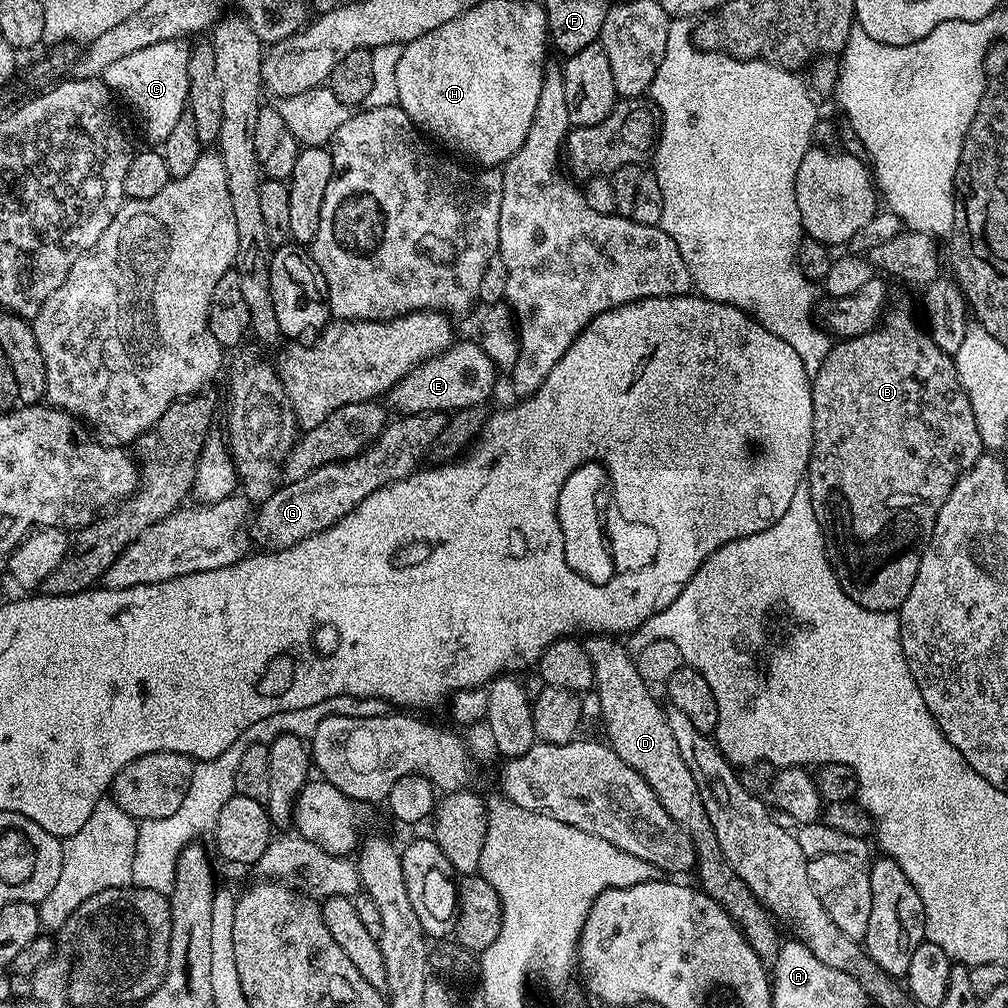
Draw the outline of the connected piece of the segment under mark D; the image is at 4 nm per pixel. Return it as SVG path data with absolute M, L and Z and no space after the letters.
M592 634L583 641L585 650L592 663L592 679L594 693L600 703L600 716L604 719L604 732L607 743L654 790L658 802L662 802L662 810L674 818L674 822L690 838L696 848L695 871L700 872L698 887L714 902L718 902L728 911L732 921L740 927L740 933L750 942L754 954L765 962L775 960L782 943L782 936L772 929L773 921L759 900L738 878L736 871L726 862L722 854L722 846L718 846L718 838L714 834L714 826L710 826L710 818L706 814L706 806L702 806L702 794L698 794L698 782L694 782L694 774L682 762L682 754L678 754L678 742L674 742L674 734L670 734L670 726L665 709L660 709L658 701L652 697L653 689L645 684L638 674L633 653L629 652L619 639L608 634Z

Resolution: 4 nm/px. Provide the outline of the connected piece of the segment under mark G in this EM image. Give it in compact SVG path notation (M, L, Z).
M417 412L415 414L404 414L399 418L396 418L396 421L385 423L384 429L382 430L382 434L376 439L375 442L369 444L364 451L358 453L356 456L351 456L350 458L346 458L345 460L335 460L334 462L330 462L329 464L324 464L318 470L314 470L309 474L306 478L302 478L301 480L293 480L287 486L288 488L280 488L277 490L273 496L268 496L264 501L260 504L260 509L255 509L254 515L250 520L250 540L252 540L256 544L262 544L258 546L263 546L268 550L279 550L281 548L289 548L290 546L294 546L298 542L302 542L304 538L307 536L313 536L314 534L318 534L322 530L326 530L330 526L334 526L339 520L344 517L346 514L350 514L350 510L354 510L363 500L366 498L370 498L370 494L374 494L374 490L378 490L382 486L386 486L387 484L393 484L395 480L401 480L402 478L406 478L410 475L410 473L417 471L421 467L422 461L420 459L425 458L426 453L431 449L433 442L438 438L438 434L442 433L444 427L448 424L449 417L445 415L443 412Z

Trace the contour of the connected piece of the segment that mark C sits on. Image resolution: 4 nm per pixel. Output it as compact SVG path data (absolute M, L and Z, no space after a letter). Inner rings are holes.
M179 39L166 40L146 46L146 50L134 50L134 54L126 54L126 58L118 58L118 62L106 66L102 77L104 85L136 111L136 120L148 140L163 142L170 130L174 130L178 118L185 115L188 102L186 62L189 51L189 45L184 45Z

